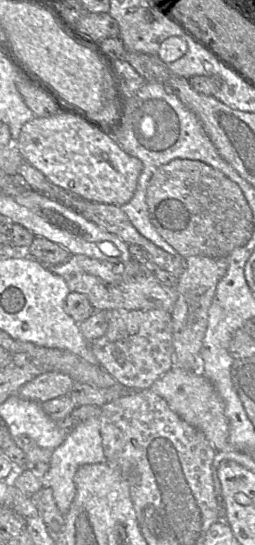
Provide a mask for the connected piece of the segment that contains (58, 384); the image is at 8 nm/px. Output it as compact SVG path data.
M43 371L30 382L24 384L16 394L26 400L44 403L67 394L74 383L74 380L67 374Z

